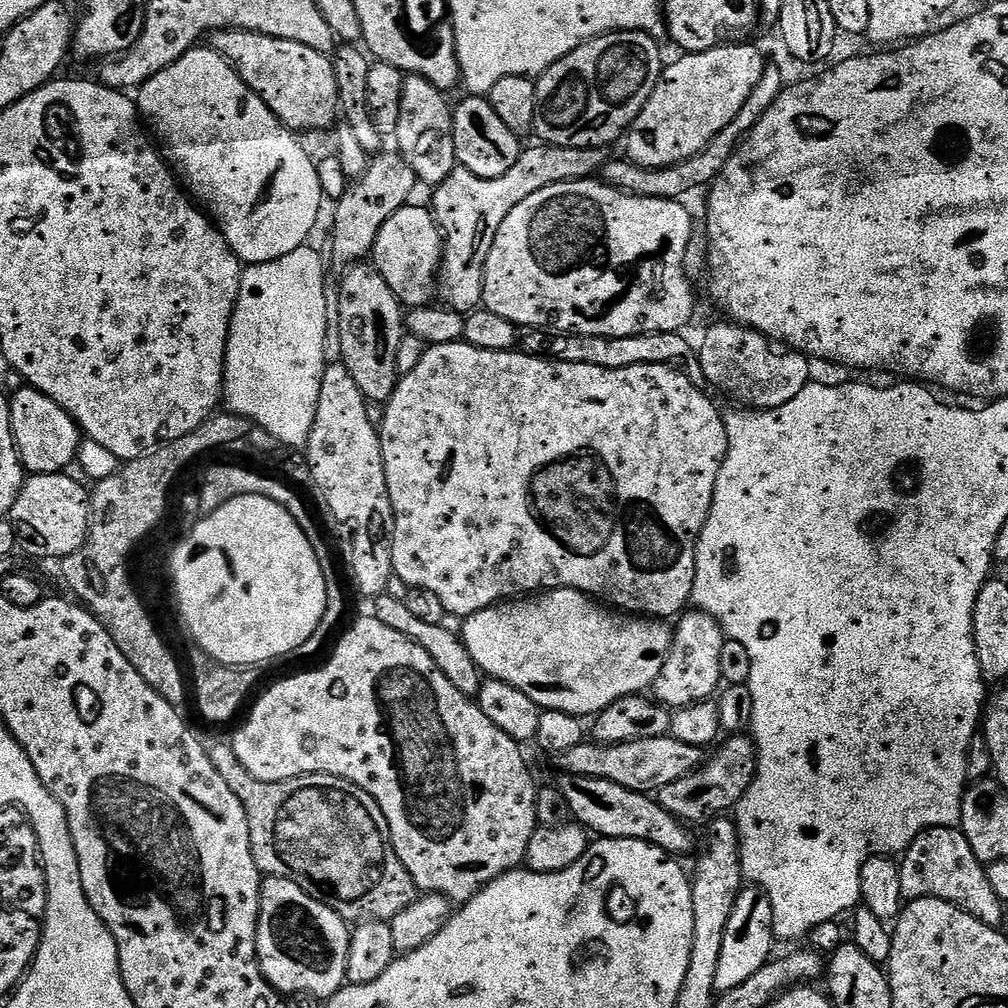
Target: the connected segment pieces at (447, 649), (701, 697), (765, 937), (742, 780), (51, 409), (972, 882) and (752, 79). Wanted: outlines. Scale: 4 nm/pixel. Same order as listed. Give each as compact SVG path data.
M385 594L375 597L376 620L382 622L382 626L390 626L390 630L398 630L398 634L406 634L406 638L410 638L415 644L422 646L422 650L426 650L426 654L430 654L430 658L434 658L434 666L438 666L438 670L442 670L442 674L446 674L446 678L450 682L450 686L454 686L454 690L473 698L479 697L482 673L474 662L474 658L470 658L470 650L466 650L463 639L457 633L455 636L450 629L443 628L442 625L435 624L432 620L423 620L406 601L399 600L398 597L392 595Z
M699 610L685 611L679 617L678 623L680 625L675 625L674 628L668 660L662 666L662 674L650 689L656 703L669 710L689 708L691 704L712 700L722 684L718 662L722 659L722 646L726 637L720 623Z
M741 887L734 910L726 922L726 934L722 934L722 955L718 958L718 974L714 977L717 993L742 986L742 982L746 982L754 970L761 970L765 963L773 959L772 943L774 937L770 898L759 887Z
M732 734L727 739L691 776L678 778L658 790L660 805L685 825L693 826L699 820L707 821L723 813L720 812L723 808L731 809L746 794L756 777L755 739L748 734Z
M25 386L10 396L10 422L16 449L21 462L29 473L42 476L63 473L73 467L80 455L82 429L74 422L74 418L58 402L54 402L38 389Z
M956 826L926 828L913 844L909 844L899 861L902 874L902 894L905 901L933 896L959 906L986 926L1000 928L1004 920L1005 901L994 894L988 869L974 854L963 831Z
M725 42L718 48L711 48L705 52L690 52L681 55L667 65L660 73L660 81L650 94L646 106L636 116L632 127L626 133L628 140L627 159L640 168L669 168L672 164L680 164L684 160L691 160L700 155L704 147L717 134L731 124L732 119L746 106L746 98L758 86L766 67L766 59L755 43L736 44L740 42Z

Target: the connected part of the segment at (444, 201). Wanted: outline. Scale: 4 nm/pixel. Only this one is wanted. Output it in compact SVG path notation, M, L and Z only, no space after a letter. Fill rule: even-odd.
M539 146L540 148L525 147L521 151L518 162L514 162L512 169L502 178L487 180L470 174L465 168L457 167L452 176L435 189L431 207L440 231L446 237L444 259L442 261L442 300L444 296L447 307L454 312L471 314L481 307L484 298L484 263L494 246L494 238L506 222L506 214L522 202L522 198L530 198L530 194L538 194L546 186L554 186L558 182L567 180L586 180L595 177L610 159L608 148L554 148Z

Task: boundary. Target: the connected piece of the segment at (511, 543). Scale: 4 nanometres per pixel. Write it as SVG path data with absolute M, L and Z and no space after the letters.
M459 342L459 343L455 343L455 344L448 344L448 345L434 345L434 346L431 346L431 347L429 347L429 348L428 348L428 349L427 349L427 351L425 351L425 352L424 352L424 353L423 353L423 355L421 355L421 357L420 357L420 362L419 362L419 364L418 364L418 366L414 366L414 370L410 370L410 371L409 371L409 372L405 372L405 373L403 373L403 375L401 375L401 376L400 376L400 377L399 377L399 384L398 384L398 386L397 386L397 388L396 388L396 390L395 390L395 392L394 392L394 393L393 393L393 396L392 396L392 397L391 397L391 399L390 399L390 400L389 400L389 401L388 401L388 402L387 402L387 404L386 404L386 407L385 407L385 408L384 408L384 409L386 409L386 410L385 410L385 412L384 412L384 421L382 421L382 422L381 422L381 421L379 421L379 424L378 424L378 431L379 431L379 434L380 434L380 445L381 445L381 446L382 446L382 458L383 458L383 459L384 459L384 465L385 465L385 466L386 466L386 486L387 486L387 487L388 487L388 493L389 493L389 494L390 494L390 502L391 502L391 503L392 503L392 509L393 509L393 510L394 510L394 514L395 514L395 515L396 515L396 529L395 529L395 530L394 530L394 542L393 542L393 543L392 543L392 571L393 571L393 573L394 573L394 576L395 576L395 579L396 579L396 580L397 580L397 581L399 581L399 580L401 580L401 582L402 582L402 583L404 583L404 584L409 584L409 586L410 586L410 587L412 587L412 588L421 588L421 590L422 590L422 591L424 591L424 592L429 592L429 594L430 594L430 595L432 595L432 596L436 596L436 600L437 600L437 602L438 602L438 603L440 603L440 604L441 604L441 606L442 606L442 607L444 607L444 608L445 608L445 610L446 610L446 611L448 611L448 612L449 612L449 614L450 614L450 615L452 615L452 616L460 616L460 617L459 617L459 618L467 618L467 617L470 617L470 616L474 616L474 615L476 615L476 614L478 614L478 613L479 613L479 612L482 612L482 611L484 611L484 610L486 610L486 609L487 609L487 608L494 608L494 607L496 607L496 605L497 605L497 604L499 604L499 603L501 603L501 602L508 602L508 601L511 601L511 600L512 600L512 599L513 599L513 598L524 598L524 597L527 597L527 596L528 596L528 595L529 595L529 594L539 594L539 593L541 593L541 592L543 592L543 591L545 591L545 590L551 590L551 589L554 589L554 588L573 588L573 590L575 590L575 591L576 591L576 592L582 592L582 593L584 593L584 595L585 595L585 596L591 596L591 597L592 597L592 599L593 599L593 600L595 600L595 601L597 601L597 602L599 602L599 603L600 603L600 604L601 604L601 605L604 605L604 606L607 606L607 607L608 607L608 608L609 608L609 609L612 609L612 610L619 610L619 611L620 611L620 612L621 612L621 613L624 613L624 614L631 614L631 615L633 615L633 616L635 616L635 617L637 617L637 618L669 618L669 617L668 617L668 616L673 616L673 618L676 618L676 617L679 617L679 616L680 616L680 615L681 615L681 613L683 613L683 612L684 612L684 611L685 611L685 609L687 609L687 608L688 608L688 607L689 607L689 604L690 604L690 601L691 601L691 598L692 598L692 591L693 591L693 590L694 590L694 574L695 574L695 573L696 573L696 543L697 543L697 542L699 542L699 541L700 541L700 532L701 532L701 531L702 531L702 529L703 529L703 528L704 528L704 523L705 523L705 522L707 522L707 520L708 520L708 515L709 515L709 514L710 514L710 506L711 506L711 505L712 505L712 495L713 495L713 494L714 494L714 490L715 490L715 489L716 489L716 483L717 483L717 482L718 482L718 474L719 474L719 473L720 473L720 471L721 471L721 470L722 470L722 466L723 466L723 465L724 465L724 459L725 459L725 458L726 458L726 454L727 454L727 453L728 453L728 439L727 439L727 438L726 438L726 426L725 426L725 425L724 425L724 417L723 417L723 415L722 415L722 412L721 412L721 409L719 409L719 410L718 410L718 409L716 409L716 408L715 408L715 406L714 406L714 405L712 405L712 400L711 400L711 398L710 398L710 397L708 397L708 396L707 396L707 394L706 394L706 393L704 393L704 392L703 392L703 391L704 391L704 390L705 390L705 389L704 389L704 388L703 388L703 387L700 387L700 386L698 386L698 385L697 385L697 384L695 384L695 383L694 383L694 382L690 382L690 378L686 378L686 377L685 377L685 376L684 376L684 373L683 373L683 372L677 372L677 371L676 371L676 369L675 369L675 368L673 368L673 367L671 367L671 366L669 366L669 365L667 365L667 364L635 364L635 365L634 365L634 366L630 366L630 367L629 367L629 368L603 368L603 367L602 367L602 366L590 366L590 365L589 365L589 364L572 364L572 363L571 363L571 362L569 362L569 360L558 360L558 359L555 359L555 358L547 358L547 359L548 359L548 360L543 360L543 358L542 358L542 357L540 357L540 356L527 356L527 354L526 354L526 353L524 353L524 352L520 352L520 351L521 351L521 350L513 350L513 351L511 351L511 352L495 352L495 351L494 351L494 350L482 350L482 349L481 349L481 348L476 348L476 347L474 347L474 346L473 346L473 344L469 344L469 343L467 343L467 342Z

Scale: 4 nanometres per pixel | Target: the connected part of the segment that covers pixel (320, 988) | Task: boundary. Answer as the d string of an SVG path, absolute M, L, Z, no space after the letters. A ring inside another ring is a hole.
M292 878L263 881L256 954L268 983L277 992L305 992L308 996L331 998L348 984L352 932L331 903L311 894L316 895Z

